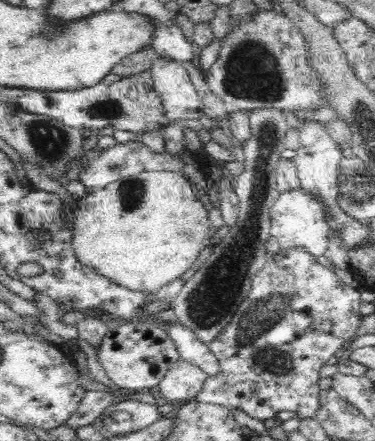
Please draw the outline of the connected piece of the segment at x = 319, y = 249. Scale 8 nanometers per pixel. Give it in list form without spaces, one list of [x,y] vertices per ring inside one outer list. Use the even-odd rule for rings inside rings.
[[[301,188],[281,193],[270,208],[270,232],[265,242],[267,258],[291,247],[301,247],[316,257],[327,254],[329,223],[325,219],[325,214],[327,214],[327,205],[322,204],[319,198],[311,197]]]

